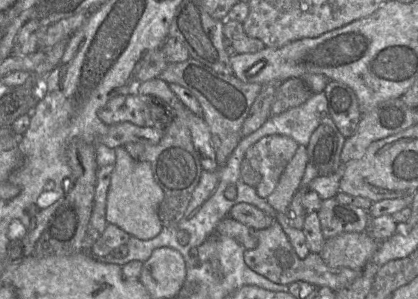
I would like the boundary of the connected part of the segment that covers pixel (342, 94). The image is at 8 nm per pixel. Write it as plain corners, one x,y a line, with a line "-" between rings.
329,81
323,93
335,125
345,138
350,137
362,117
355,92
344,83

